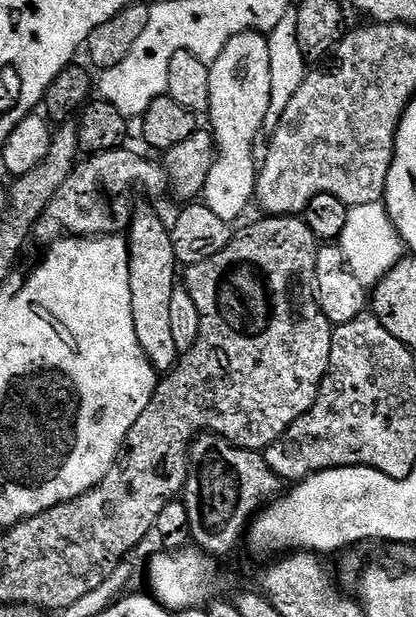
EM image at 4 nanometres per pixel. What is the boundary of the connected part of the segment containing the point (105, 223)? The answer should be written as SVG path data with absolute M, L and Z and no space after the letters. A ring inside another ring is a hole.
M119 148L83 157L78 167L64 180L63 186L34 226L33 237L53 244L67 236L118 236L127 229L131 217L130 197L142 189L150 198L167 197L168 172L161 161L149 162L134 150Z

